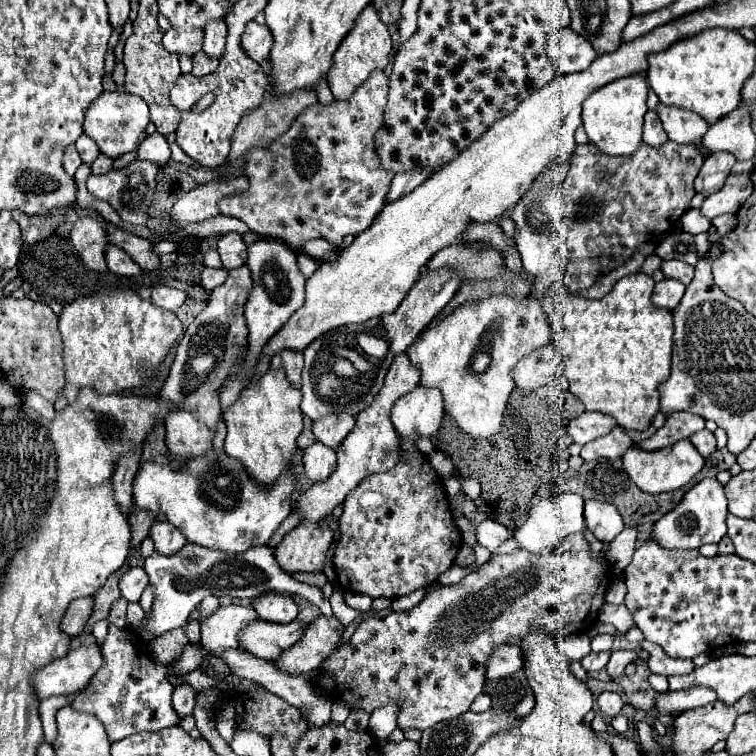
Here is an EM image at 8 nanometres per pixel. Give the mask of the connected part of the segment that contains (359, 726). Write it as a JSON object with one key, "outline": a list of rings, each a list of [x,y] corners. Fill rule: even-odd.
{"outline":[[[351,710],[349,718],[345,720],[345,728],[349,730],[367,730],[367,724],[369,724],[369,714],[365,710]]]}

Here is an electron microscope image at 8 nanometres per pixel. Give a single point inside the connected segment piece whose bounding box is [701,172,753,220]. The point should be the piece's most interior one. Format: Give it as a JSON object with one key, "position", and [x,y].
{"position":[735,191]}

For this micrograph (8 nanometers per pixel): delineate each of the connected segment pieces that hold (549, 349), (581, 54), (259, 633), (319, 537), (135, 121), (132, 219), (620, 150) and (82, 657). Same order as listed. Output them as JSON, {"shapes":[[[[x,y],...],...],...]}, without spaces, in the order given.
{"shapes":[[[[547,344],[545,348],[539,348],[533,356],[527,356],[521,360],[517,370],[513,370],[515,384],[523,390],[537,390],[541,386],[547,386],[555,374],[563,372],[563,360],[555,352],[553,344]]],[[[571,26],[557,30],[549,36],[547,54],[559,74],[585,70],[597,58],[597,52],[589,44],[589,40],[585,40],[585,36],[577,34]]],[[[253,620],[245,624],[239,634],[241,650],[265,658],[275,660],[285,648],[291,648],[303,636],[303,626],[295,620],[293,624],[269,624],[263,620]]],[[[319,524],[295,526],[275,548],[273,556],[285,574],[323,572],[327,550],[333,542],[333,532]]],[[[103,92],[85,112],[85,134],[91,136],[105,156],[119,158],[137,148],[137,138],[149,124],[149,108],[125,92]]],[[[135,160],[131,162],[129,166],[125,168],[113,168],[111,172],[107,174],[101,174],[101,176],[95,176],[91,174],[87,178],[87,190],[99,198],[99,200],[105,200],[109,202],[117,214],[121,216],[123,222],[127,224],[133,224],[133,226],[145,226],[147,220],[149,220],[149,214],[147,214],[147,208],[153,200],[153,192],[155,192],[155,176],[157,176],[157,170],[159,170],[159,164],[155,162],[147,162],[147,160]]],[[[641,72],[609,82],[607,86],[593,92],[589,100],[585,100],[583,128],[589,140],[601,148],[601,152],[607,152],[611,156],[627,156],[637,150],[637,146],[641,144],[643,116],[647,112],[647,92],[649,92],[647,78]]],[[[97,644],[75,648],[65,658],[53,660],[37,672],[35,692],[41,700],[51,696],[73,696],[91,682],[93,674],[97,674],[103,664],[105,658]]]]}

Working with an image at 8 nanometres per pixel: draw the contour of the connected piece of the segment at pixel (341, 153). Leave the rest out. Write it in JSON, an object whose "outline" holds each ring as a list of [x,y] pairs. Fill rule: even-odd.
{"outline":[[[381,70],[373,72],[349,100],[333,100],[329,106],[313,104],[305,108],[291,128],[267,144],[263,152],[253,148],[247,150],[245,176],[249,178],[249,188],[235,196],[223,196],[217,202],[219,214],[243,220],[253,232],[267,238],[277,238],[289,244],[293,250],[299,250],[301,244],[315,238],[323,238],[329,244],[339,246],[345,236],[365,232],[387,204],[387,192],[395,176],[395,172],[381,166],[381,158],[375,150],[375,134],[383,126],[387,94],[389,78]]]}

